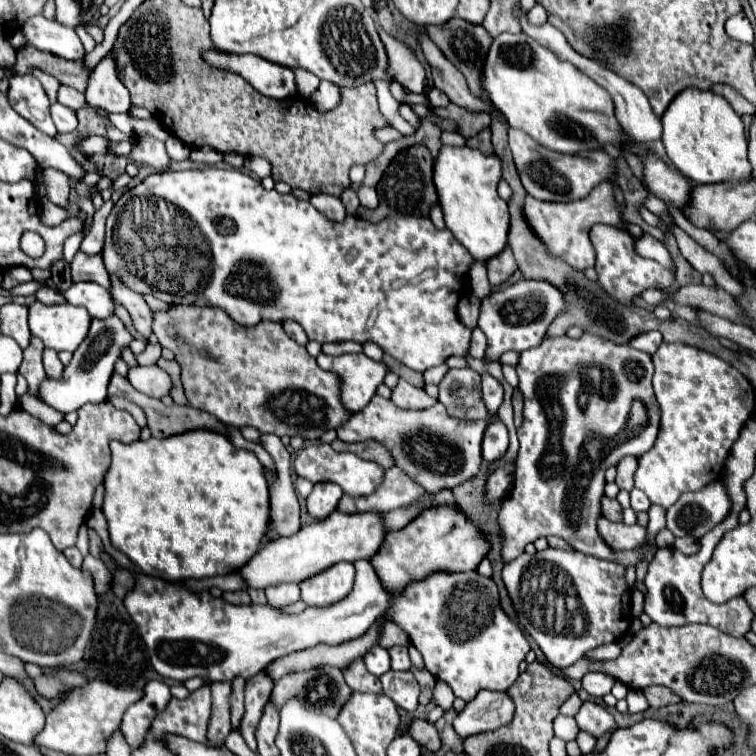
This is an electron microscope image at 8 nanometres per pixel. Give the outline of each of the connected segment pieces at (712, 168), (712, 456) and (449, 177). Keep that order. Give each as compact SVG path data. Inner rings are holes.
M685 88L671 100L661 120L667 156L683 176L695 180L697 184L743 182L751 178L745 126L741 116L723 96L711 90Z
M663 342L659 350L653 354L653 364L653 388L661 408L661 426L655 446L643 456L639 456L635 486L643 490L653 504L669 508L679 500L683 492L695 492L721 476L725 456L729 454L729 448L737 440L745 420L751 416L755 408L755 390L749 384L749 380L741 376L741 372L737 372L725 360L693 346Z
M443 146L435 158L433 182L439 194L439 206L445 214L445 224L477 260L495 256L507 244L509 208L507 202L497 194L499 180L501 160L497 156L485 156L477 148Z

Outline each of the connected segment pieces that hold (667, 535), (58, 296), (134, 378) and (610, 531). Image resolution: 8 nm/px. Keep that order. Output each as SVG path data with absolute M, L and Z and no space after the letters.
M663 528L655 536L655 544L661 546L661 548L669 548L669 546L673 546L673 542L675 542L675 536L673 536L673 532L669 528Z
M43 284L43 286L37 290L35 296L37 296L37 300L43 302L43 304L63 304L63 302L67 302L65 296L63 296L59 290L55 290L53 286L47 286L47 284Z
M137 366L131 368L127 374L127 380L137 388L139 392L153 396L153 398L163 398L171 394L173 390L173 380L171 376L161 370L159 366Z
M599 518L599 532L613 550L635 548L641 542L645 542L645 538L647 538L647 528L643 528L641 524L629 526L629 524L613 522L607 518Z

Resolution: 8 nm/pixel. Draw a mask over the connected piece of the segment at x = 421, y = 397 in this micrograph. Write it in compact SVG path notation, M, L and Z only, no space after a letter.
M399 380L397 388L393 390L391 400L403 410L423 410L437 402L437 398L431 398L423 388L415 388L405 380Z

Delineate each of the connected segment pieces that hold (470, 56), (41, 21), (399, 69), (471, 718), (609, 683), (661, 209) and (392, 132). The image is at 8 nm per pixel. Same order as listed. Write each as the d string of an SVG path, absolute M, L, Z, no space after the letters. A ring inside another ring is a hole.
M451 18L449 22L441 24L441 26L425 26L429 38L439 46L439 50L445 54L445 58L449 62L453 62L457 66L457 70L465 76L467 84L469 84L469 90L475 94L475 96L481 96L485 102L491 104L489 100L489 94L483 90L483 68L485 68L485 58L487 58L487 52L489 52L489 46L493 42L493 38L489 36L489 32L483 28L483 26L475 26L475 24L469 24L461 18Z
M43 14L29 18L21 26L21 32L23 32L27 44L35 46L37 50L51 52L65 60L83 60L85 58L85 48L79 40L79 36L75 34L75 30L65 28L63 24L59 24L55 20L47 20Z
M379 28L379 36L387 48L389 54L389 74L395 76L395 80L403 86L407 86L411 92L423 92L425 88L425 68L421 62L413 56L413 52L393 36L385 34Z
M481 690L457 714L453 726L461 738L477 732L487 732L503 724L509 724L509 720L513 718L513 710L515 710L513 702L505 692Z
M591 672L586 674L581 682L583 688L585 688L589 694L602 698L611 692L615 679L602 672Z
M649 196L649 198L645 200L643 205L655 215L662 215L667 213L668 211L667 206L664 204L664 202L656 198L655 196Z
M383 126L383 128L377 128L377 130L375 130L375 138L381 140L381 142L389 142L389 140L399 138L399 136L401 136L401 134L399 134L393 126Z

